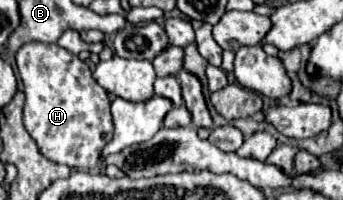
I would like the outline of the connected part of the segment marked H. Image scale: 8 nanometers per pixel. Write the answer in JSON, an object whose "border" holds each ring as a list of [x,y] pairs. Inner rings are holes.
{"border":[[[28,42],[22,44],[16,52],[18,74],[24,84],[26,104],[24,104],[24,126],[28,134],[36,140],[40,152],[58,164],[66,164],[74,170],[94,168],[100,160],[100,150],[112,138],[112,114],[108,112],[110,100],[106,90],[92,78],[92,72],[86,62],[82,62],[72,52],[64,50],[58,44],[44,42]]]}

